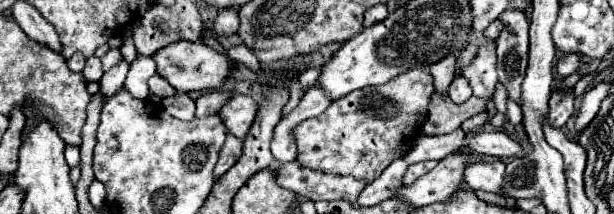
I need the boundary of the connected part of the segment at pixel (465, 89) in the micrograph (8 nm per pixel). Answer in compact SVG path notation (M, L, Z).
M456 76L450 84L450 90L448 90L448 96L452 102L456 104L462 104L466 102L470 96L472 96L472 90L470 90L470 84L462 78L462 76Z

